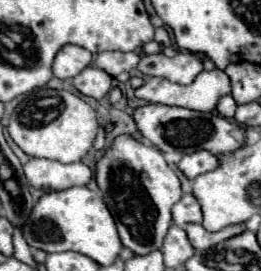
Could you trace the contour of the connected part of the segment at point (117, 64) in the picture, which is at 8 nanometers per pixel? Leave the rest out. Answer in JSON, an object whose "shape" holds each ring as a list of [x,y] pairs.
{"shape":[[[99,52],[95,56],[95,66],[115,78],[121,72],[131,72],[133,68],[137,68],[139,60],[141,56],[135,52]]]}

